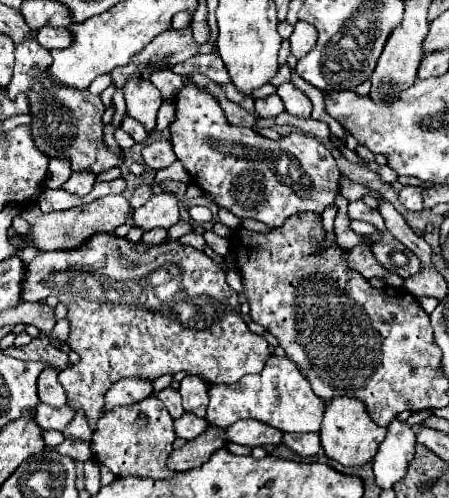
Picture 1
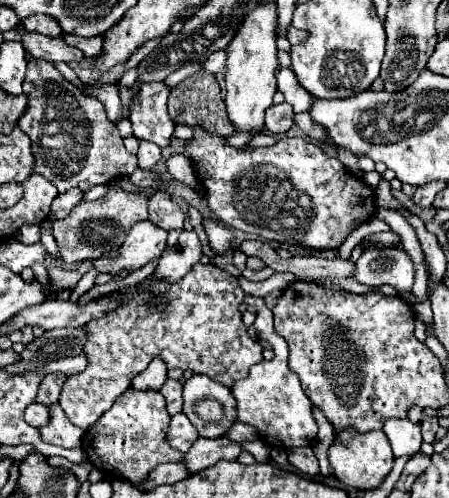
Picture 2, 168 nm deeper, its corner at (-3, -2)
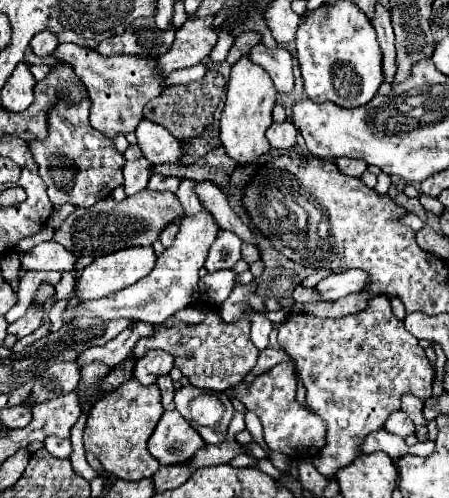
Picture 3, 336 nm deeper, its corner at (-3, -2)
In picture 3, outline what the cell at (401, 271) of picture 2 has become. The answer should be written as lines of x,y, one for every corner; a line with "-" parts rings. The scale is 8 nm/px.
349,269
321,279
315,285
315,289
325,301
337,301
349,293
359,293
365,285
367,285
367,273
363,273
361,269

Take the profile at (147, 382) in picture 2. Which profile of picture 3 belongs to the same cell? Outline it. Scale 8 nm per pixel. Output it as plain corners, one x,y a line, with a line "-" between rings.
151,351
135,363
135,379
143,385
151,385
159,375
167,375
173,369
173,357
163,351

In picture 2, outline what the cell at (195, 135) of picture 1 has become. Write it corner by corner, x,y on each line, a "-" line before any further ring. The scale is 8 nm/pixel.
195,125
193,127
193,133
195,137
191,141
185,141
185,147
183,147
183,155
191,159
193,163
193,169
195,169
195,175
199,177
203,189
207,191
205,197
207,197
207,205
209,209
213,211
213,215
223,221
225,225
229,227
235,227
239,231
245,231
245,233
253,233
253,235
259,235
263,241
279,241
281,245
299,245
303,249
339,249
341,243
345,241
347,233
357,227
359,223
365,223
373,217
375,213
375,191
363,183
359,177
355,177
353,173
349,173
345,169
345,165
337,159
337,157
329,157
319,145
313,145
301,137
283,137
279,139
273,147
255,147
255,149
247,149
247,147
231,147
227,145
227,139
225,137
219,137
217,133
211,133
207,129
203,129
201,125

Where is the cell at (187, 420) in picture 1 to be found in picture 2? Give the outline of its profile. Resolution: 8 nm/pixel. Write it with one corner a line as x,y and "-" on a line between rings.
179,413
171,419
169,433
167,433
167,439
169,439
171,447
187,453
191,449
191,445
197,441
197,437
199,437
199,433
193,427
193,423
187,419
185,413

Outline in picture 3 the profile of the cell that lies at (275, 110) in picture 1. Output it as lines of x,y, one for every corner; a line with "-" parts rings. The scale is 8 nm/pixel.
285,121
279,125
273,123
271,129
267,131
267,139
275,149
291,149
295,145
295,137
297,137
297,129
291,121

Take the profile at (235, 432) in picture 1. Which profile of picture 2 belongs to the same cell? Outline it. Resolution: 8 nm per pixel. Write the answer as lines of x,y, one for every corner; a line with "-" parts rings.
199,437
195,441
195,445
185,453
183,463
187,465
187,469
191,473
197,473
201,469
207,469
211,465
215,465
217,461
225,459
225,461
235,461
241,453
243,445
237,441
231,441
227,437
217,437
217,439
205,439

